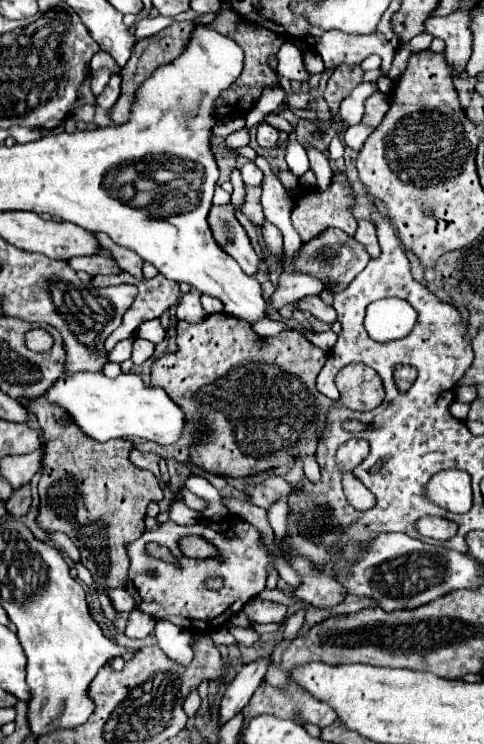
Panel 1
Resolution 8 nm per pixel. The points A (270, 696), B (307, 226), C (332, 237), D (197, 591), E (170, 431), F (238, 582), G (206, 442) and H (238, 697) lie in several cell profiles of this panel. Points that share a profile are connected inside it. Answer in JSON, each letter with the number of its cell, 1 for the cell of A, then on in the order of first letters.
{"A":1,"B":2,"C":3,"D":4,"E":5,"F":4,"G":6,"H":7}

